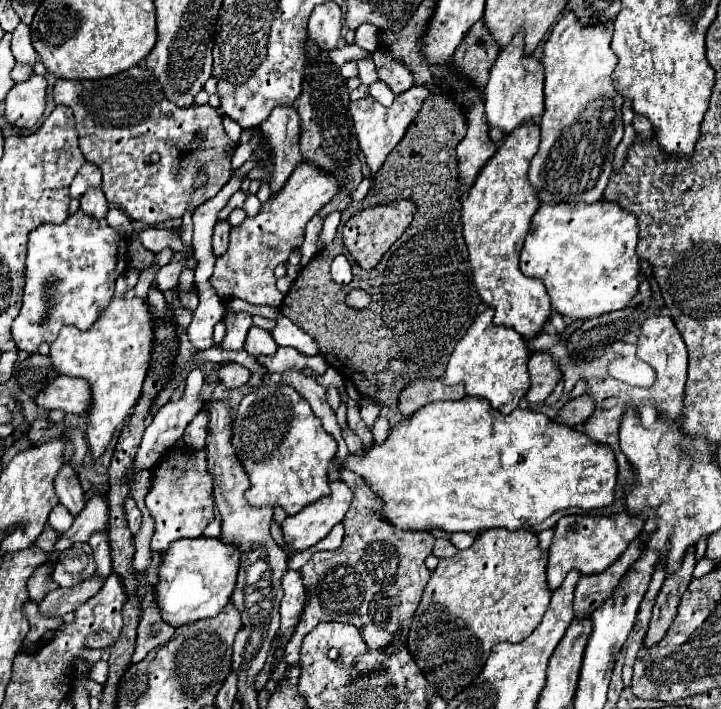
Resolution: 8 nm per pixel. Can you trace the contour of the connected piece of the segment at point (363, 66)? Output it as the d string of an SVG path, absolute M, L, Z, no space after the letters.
M361 60L361 62L357 62L357 66L359 66L359 78L361 78L361 82L371 86L377 80L377 70L375 70L373 60Z

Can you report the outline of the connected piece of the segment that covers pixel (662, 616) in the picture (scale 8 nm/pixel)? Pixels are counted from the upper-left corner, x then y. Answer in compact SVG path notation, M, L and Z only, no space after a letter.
M693 546L693 548L689 548L689 552L685 552L685 560L681 562L681 568L677 572L673 572L673 576L665 578L665 582L655 598L657 602L653 606L653 616L649 620L645 646L657 644L665 636L669 624L673 622L673 616L677 614L677 604L691 582L695 562L697 560L695 560L695 546Z

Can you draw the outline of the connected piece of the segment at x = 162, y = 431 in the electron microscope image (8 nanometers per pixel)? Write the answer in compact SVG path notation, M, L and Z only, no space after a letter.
M191 370L191 372L187 374L187 378L185 378L185 396L183 396L179 402L169 402L169 404L165 404L165 406L155 414L153 422L145 428L143 442L141 442L141 446L139 446L139 450L137 450L137 460L135 460L135 464L133 464L133 472L129 474L129 488L133 488L133 484L135 484L135 470L137 470L137 468L147 468L147 470L151 470L153 464L159 460L159 456L161 456L167 448L171 448L177 440L183 438L183 432L185 432L187 424L189 424L189 422L199 414L199 410L201 410L201 404L203 404L203 400L201 400L201 386L203 386L203 372L201 372L201 370Z

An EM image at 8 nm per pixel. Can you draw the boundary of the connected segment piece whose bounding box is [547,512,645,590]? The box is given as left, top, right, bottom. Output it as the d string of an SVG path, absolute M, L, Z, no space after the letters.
M627 512L613 516L563 516L555 526L555 542L549 548L549 588L559 588L569 570L579 570L581 574L599 574L607 570L643 530L643 524L645 516L629 516Z

